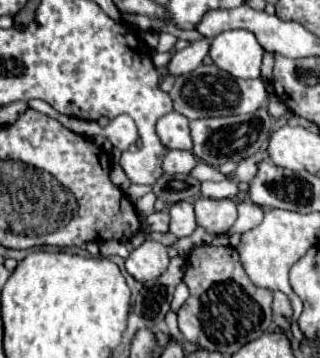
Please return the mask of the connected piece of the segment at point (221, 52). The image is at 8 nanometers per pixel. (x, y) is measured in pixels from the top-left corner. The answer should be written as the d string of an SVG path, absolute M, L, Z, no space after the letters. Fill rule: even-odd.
M228 30L210 44L214 64L234 78L260 78L264 48L248 30Z

